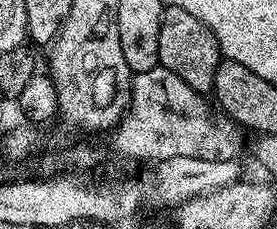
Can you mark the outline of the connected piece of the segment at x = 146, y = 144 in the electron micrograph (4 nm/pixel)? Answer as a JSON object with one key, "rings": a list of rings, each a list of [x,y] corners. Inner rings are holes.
{"rings":[[[160,66],[143,70],[132,77],[129,86],[129,107],[125,109],[125,115],[111,132],[113,148],[121,156],[130,156],[133,160],[149,160],[148,162],[171,158],[237,160],[241,152],[240,138],[232,132],[232,127],[224,128],[219,121],[213,120],[209,108],[206,97],[187,86],[177,74],[171,74],[171,70]]]}

